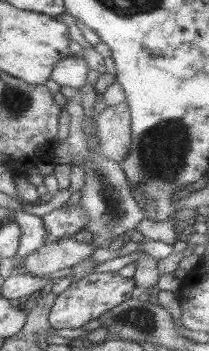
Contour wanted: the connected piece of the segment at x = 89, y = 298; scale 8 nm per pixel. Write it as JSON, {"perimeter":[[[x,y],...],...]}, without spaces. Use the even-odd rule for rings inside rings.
{"perimeter":[[[93,273],[78,282],[73,282],[66,291],[55,297],[55,305],[49,313],[49,325],[52,329],[72,329],[99,319],[104,312],[113,309],[131,299],[135,289],[135,280],[121,277],[118,273]]]}

